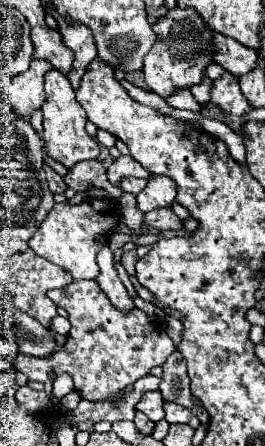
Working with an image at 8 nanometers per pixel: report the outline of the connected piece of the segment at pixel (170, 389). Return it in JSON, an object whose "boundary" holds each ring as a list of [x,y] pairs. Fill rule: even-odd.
{"boundary":[[[179,351],[171,353],[171,357],[163,363],[163,377],[161,377],[159,391],[161,391],[163,399],[167,399],[167,401],[177,401],[179,405],[185,405],[185,407],[193,409],[203,425],[209,423],[207,411],[205,411],[205,409],[199,409],[197,405],[191,403],[189,375],[187,375],[185,359],[183,359],[183,355],[181,355]]]}

